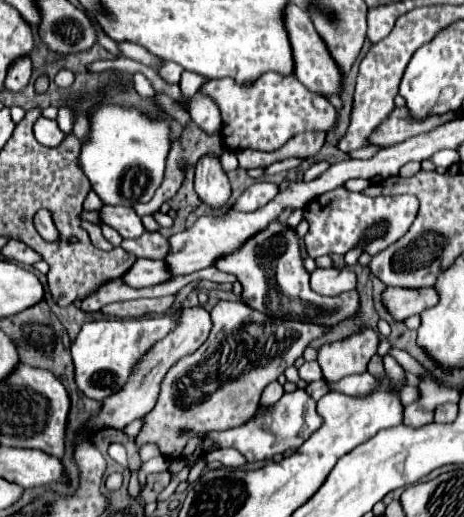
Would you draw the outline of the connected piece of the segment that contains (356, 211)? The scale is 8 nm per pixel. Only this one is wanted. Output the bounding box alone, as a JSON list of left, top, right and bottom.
[303,188,419,258]

